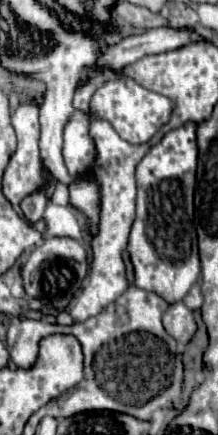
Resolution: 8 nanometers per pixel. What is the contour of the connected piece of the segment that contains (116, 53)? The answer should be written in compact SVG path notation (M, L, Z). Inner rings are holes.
M170 27L150 29L142 35L126 37L116 45L108 45L106 55L102 55L102 59L98 59L96 65L100 69L120 71L120 69L128 67L130 63L136 63L138 59L142 59L146 55L172 51L172 49L178 49L178 47L182 47L186 43L194 43L194 41L200 41L200 37L192 31L170 29Z

